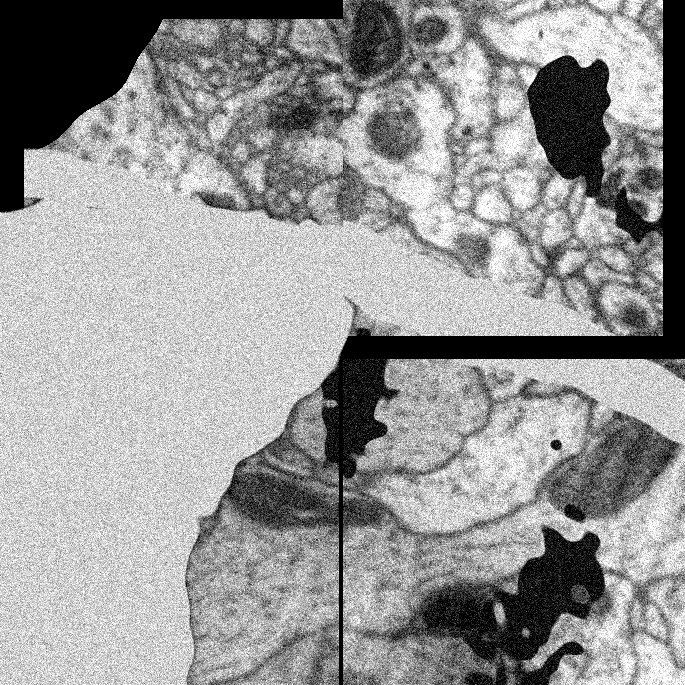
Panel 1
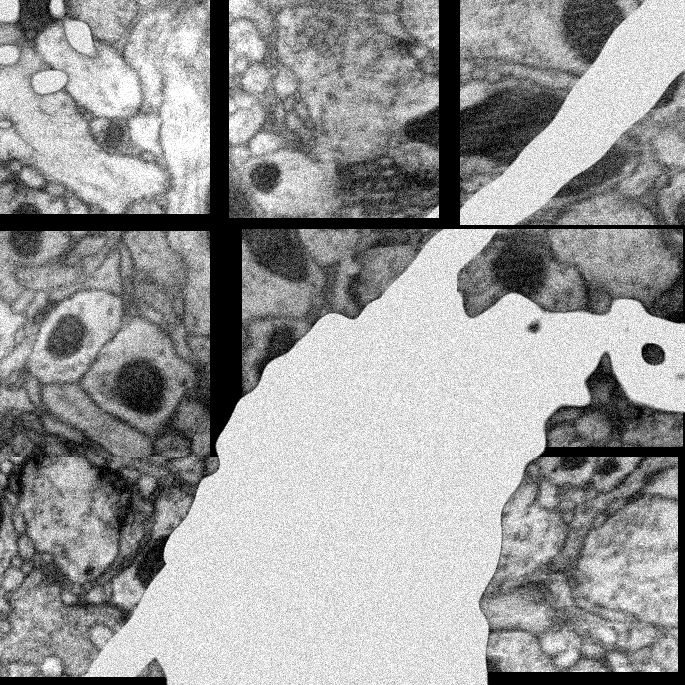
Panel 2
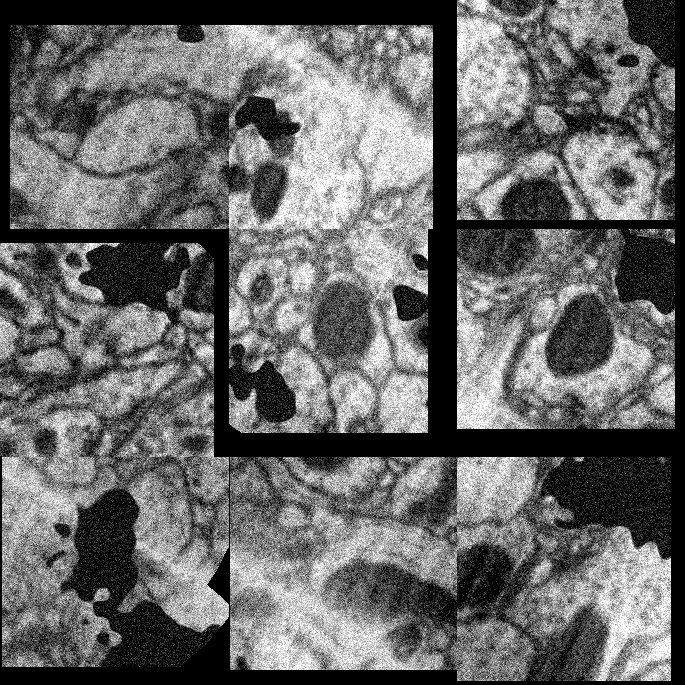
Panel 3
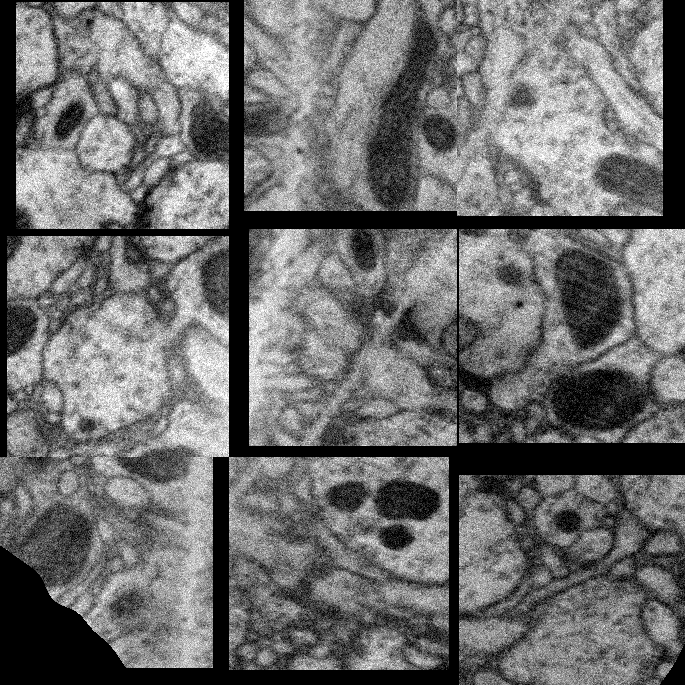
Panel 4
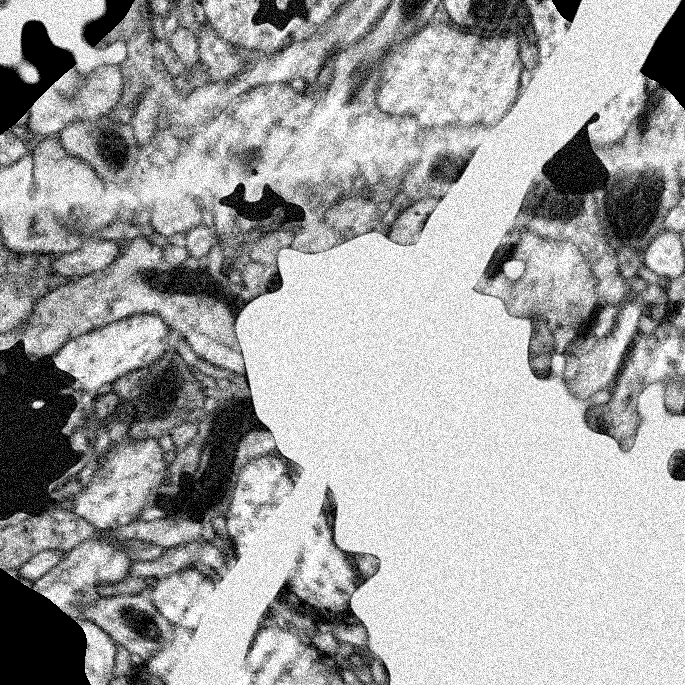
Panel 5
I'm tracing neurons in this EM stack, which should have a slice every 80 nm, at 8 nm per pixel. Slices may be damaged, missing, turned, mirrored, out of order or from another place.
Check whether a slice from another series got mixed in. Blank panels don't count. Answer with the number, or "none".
1

